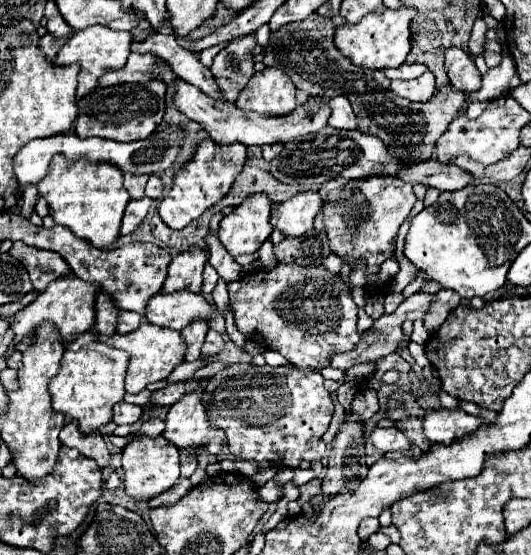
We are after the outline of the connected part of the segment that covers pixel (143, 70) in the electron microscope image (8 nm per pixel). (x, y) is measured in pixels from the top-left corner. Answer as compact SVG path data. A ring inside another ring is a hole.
M130 53L124 69L108 71L108 75L102 77L98 85L106 87L106 85L120 85L120 83L130 83L130 81L148 83L150 79L162 79L160 75L164 75L168 71L170 71L168 63L162 61L158 55Z

